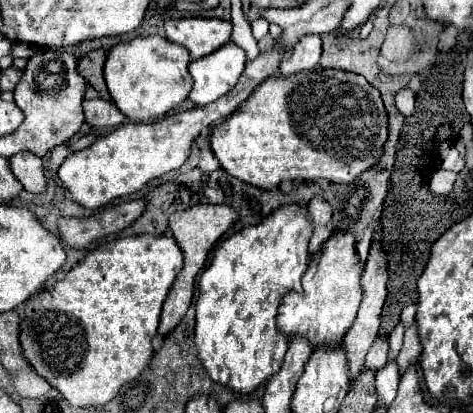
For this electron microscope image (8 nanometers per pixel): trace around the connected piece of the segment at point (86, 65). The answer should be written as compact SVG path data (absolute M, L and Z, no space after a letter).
M95 49L89 51L87 55L79 57L79 75L83 75L83 79L99 93L99 97L103 97L105 101L111 101L109 91L105 87L105 79L103 79L103 63L105 63L105 51L103 49Z

